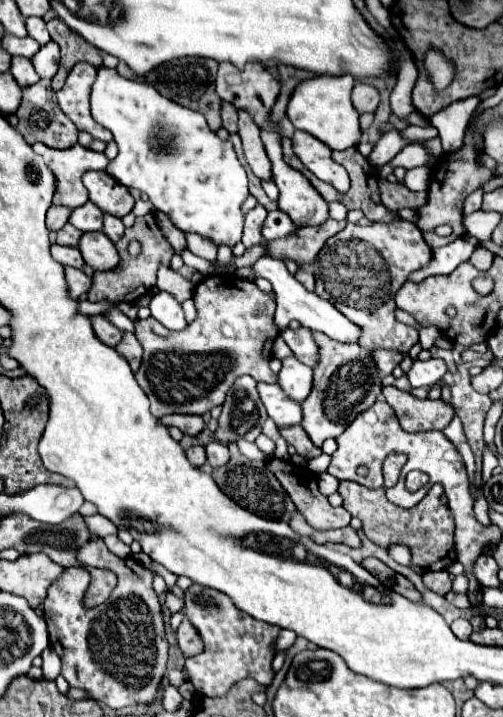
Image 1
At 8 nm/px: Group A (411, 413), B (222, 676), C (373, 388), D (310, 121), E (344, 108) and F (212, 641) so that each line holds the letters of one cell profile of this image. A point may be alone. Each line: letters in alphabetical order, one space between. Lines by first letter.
A
B F
C
D E

